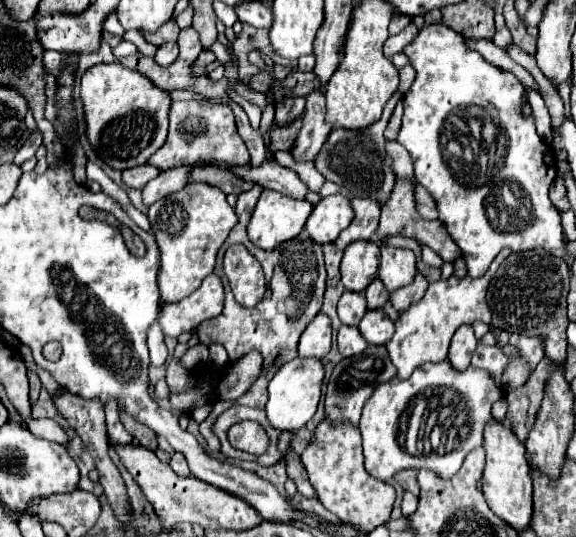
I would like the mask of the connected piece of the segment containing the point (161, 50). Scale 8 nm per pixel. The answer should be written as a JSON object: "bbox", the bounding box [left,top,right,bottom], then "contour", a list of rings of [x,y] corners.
{"bbox":[154,43,178,67],"contour":[[[166,43],[166,45],[158,47],[158,51],[156,51],[156,55],[154,55],[154,61],[156,61],[158,65],[166,67],[166,65],[174,63],[176,57],[178,57],[178,45],[176,45],[176,43]]]}

